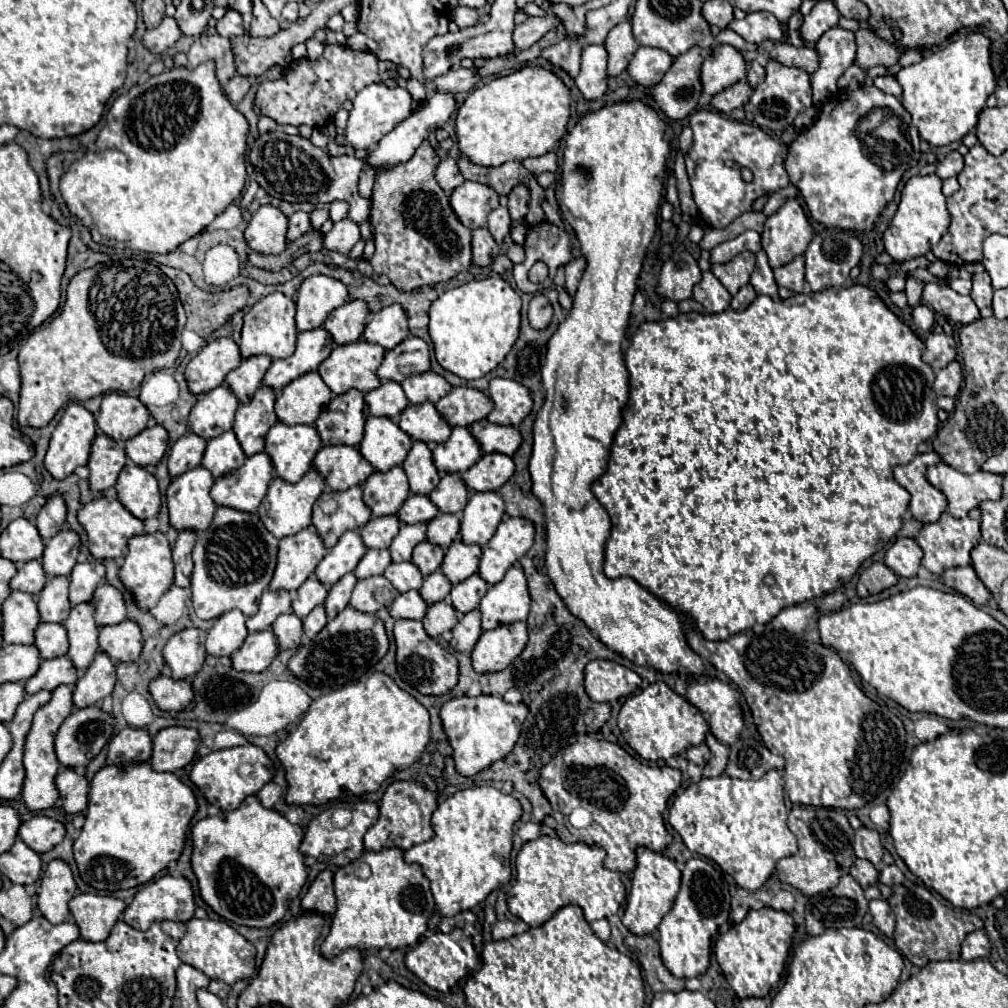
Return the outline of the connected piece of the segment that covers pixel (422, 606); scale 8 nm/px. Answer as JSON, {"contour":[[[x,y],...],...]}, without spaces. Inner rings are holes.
{"contour":[[[410,590],[404,594],[398,594],[396,600],[390,604],[388,612],[394,620],[400,618],[410,618],[410,620],[422,620],[426,614],[426,602],[422,600],[418,590]]]}

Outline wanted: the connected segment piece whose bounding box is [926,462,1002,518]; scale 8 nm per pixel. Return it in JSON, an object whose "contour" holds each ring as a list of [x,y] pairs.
{"contour":[[[938,462],[926,470],[926,478],[948,498],[948,512],[954,518],[966,518],[980,502],[1000,500],[1002,496],[1002,476],[992,472],[962,474],[946,462]]]}

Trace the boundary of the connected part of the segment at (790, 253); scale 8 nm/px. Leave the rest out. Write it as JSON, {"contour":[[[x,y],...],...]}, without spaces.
{"contour":[[[792,198],[772,216],[768,216],[762,232],[762,250],[772,268],[780,268],[802,256],[814,232],[802,206]]]}

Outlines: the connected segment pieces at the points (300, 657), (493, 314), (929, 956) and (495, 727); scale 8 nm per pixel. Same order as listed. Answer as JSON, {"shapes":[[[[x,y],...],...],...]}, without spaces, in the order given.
{"shapes":[[[[348,606],[334,620],[330,620],[312,640],[304,642],[298,648],[298,652],[288,662],[288,670],[312,688],[336,690],[368,674],[384,658],[386,650],[388,638],[384,624],[374,614],[364,614]]],[[[500,276],[470,280],[438,296],[428,310],[428,332],[438,364],[462,380],[476,380],[494,370],[516,342],[520,308],[520,296]]],[[[896,884],[892,886],[892,896],[888,898],[888,904],[892,912],[896,914],[896,930],[894,930],[894,942],[898,950],[918,968],[926,966],[932,960],[956,960],[960,956],[958,952],[950,952],[950,936],[964,938],[968,932],[982,928],[982,920],[970,912],[948,908],[940,900],[936,900],[928,888],[918,884]]],[[[482,694],[478,698],[460,696],[448,700],[440,710],[440,718],[442,718],[444,734],[452,746],[452,758],[458,774],[474,776],[480,770],[494,764],[496,760],[506,758],[506,754],[514,748],[520,736],[522,722],[526,720],[526,716],[528,716],[528,708],[522,702],[508,704],[496,696]]]]}

